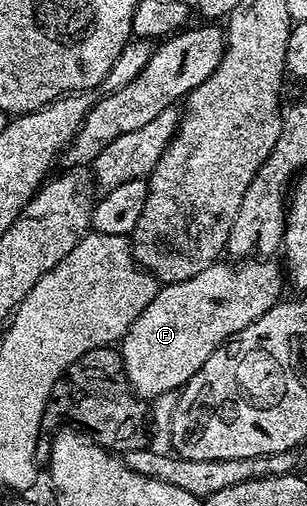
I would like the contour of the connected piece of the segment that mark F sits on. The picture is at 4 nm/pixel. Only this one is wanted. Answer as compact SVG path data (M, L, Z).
M248 259L245 260L243 263L228 263L232 265L224 265L225 263L217 263L215 265L211 265L210 267L206 267L206 271L198 271L198 275L194 275L193 277L191 277L190 279L186 279L185 281L174 281L171 283L161 284L159 288L157 288L156 294L154 295L154 299L146 307L146 311L142 311L142 315L138 315L138 319L134 319L134 323L132 324L132 326L130 326L129 329L126 330L126 332L124 332L124 336L118 345L118 352L121 359L124 361L124 370L126 371L126 375L128 376L128 381L130 384L132 384L132 389L134 392L136 392L137 397L141 399L153 399L158 395L162 395L163 392L177 392L183 389L184 384L186 384L186 382L188 382L188 380L191 379L192 376L200 370L200 368L202 367L202 363L206 363L206 359L209 357L211 353L215 351L217 347L224 344L224 342L227 341L228 338L232 337L238 331L242 331L246 327L250 327L250 323L254 323L262 315L266 315L266 311L270 311L273 307L275 307L275 305L277 305L277 303L281 300L282 294L280 294L280 288L283 287L285 278L282 276L282 273L281 273L282 278L280 278L279 271L276 270L275 267L271 265L272 263L273 262L268 259Z

